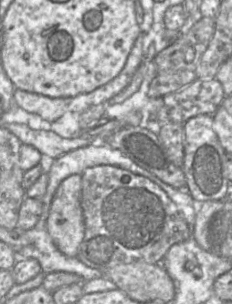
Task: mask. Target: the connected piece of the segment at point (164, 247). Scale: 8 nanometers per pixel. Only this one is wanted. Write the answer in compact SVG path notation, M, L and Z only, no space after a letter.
M111 165L87 168L81 179L84 237L76 257L87 267L103 272L122 263L161 263L171 246L188 239L184 215L150 179Z

